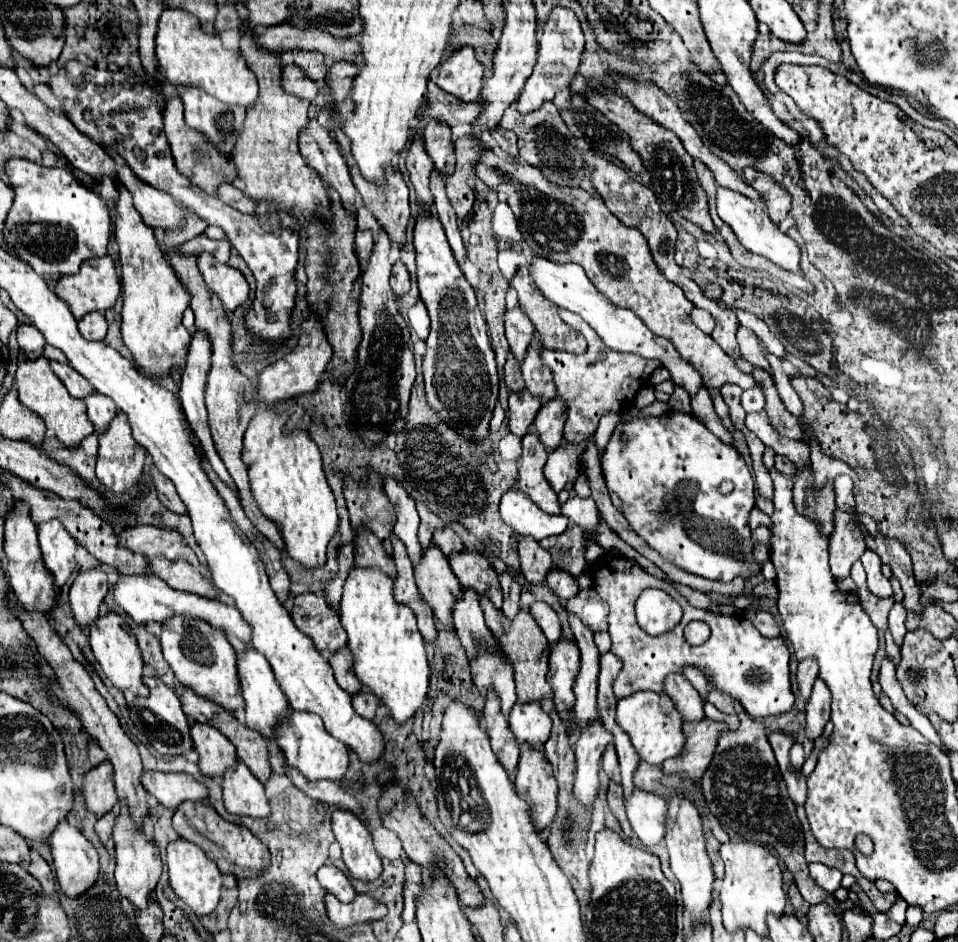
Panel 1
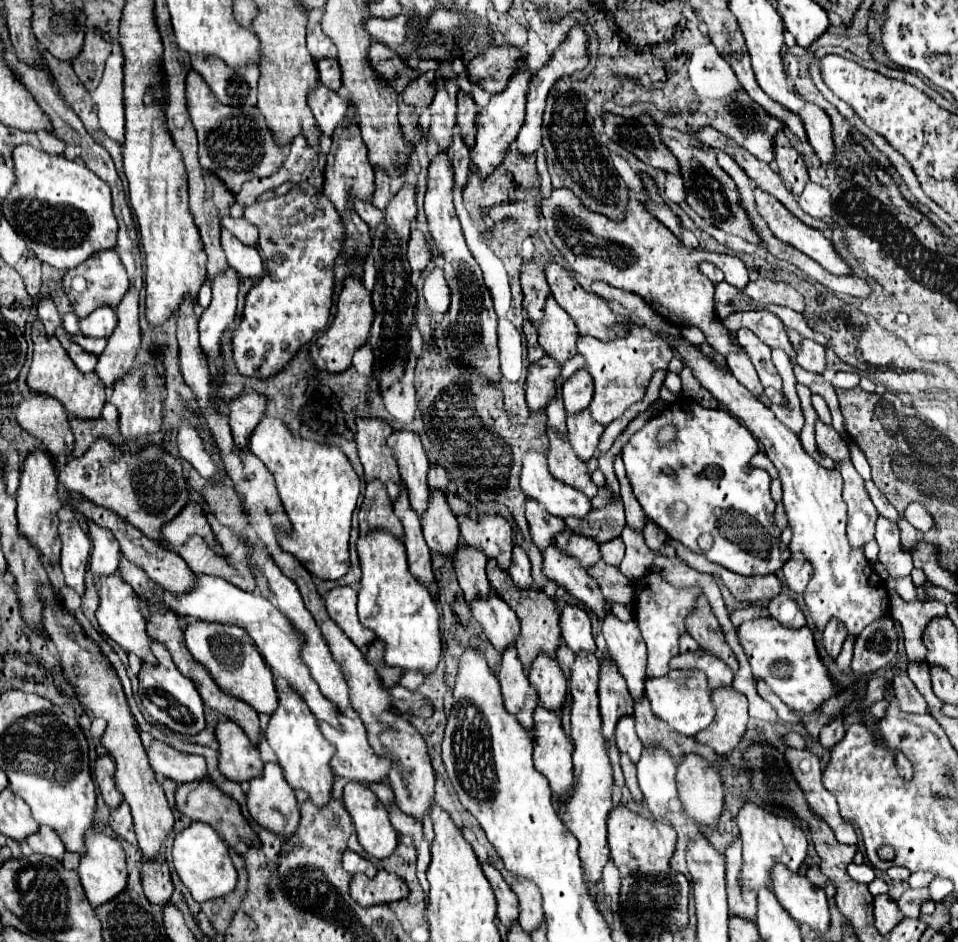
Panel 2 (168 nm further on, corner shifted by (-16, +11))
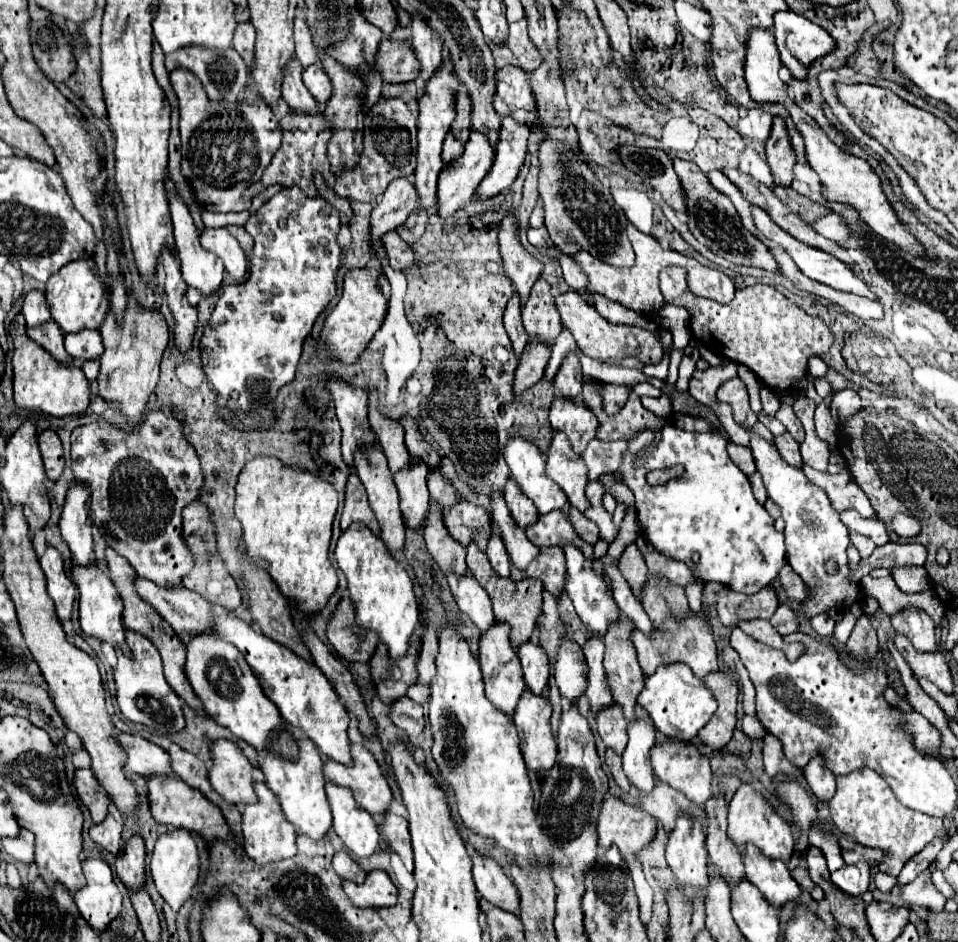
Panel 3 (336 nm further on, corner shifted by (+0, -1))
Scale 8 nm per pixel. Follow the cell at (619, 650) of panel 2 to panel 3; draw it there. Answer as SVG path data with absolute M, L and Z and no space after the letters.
M566 544L564 546L564 554L566 554L566 562L568 562L568 580L566 580L566 592L574 602L574 608L580 616L580 620L584 622L584 626L590 628L590 634L600 634L604 636L608 630L608 624L612 620L616 620L612 614L618 614L620 610L616 610L616 602L612 598L612 594L608 592L608 584L602 576L596 574L596 570L592 568L592 558L586 558L582 554L582 550L574 544Z

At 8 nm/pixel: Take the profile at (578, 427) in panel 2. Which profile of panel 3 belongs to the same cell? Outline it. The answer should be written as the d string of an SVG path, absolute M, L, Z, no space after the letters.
M556 398L552 408L550 408L550 424L554 430L566 432L572 444L572 450L576 454L582 454L588 446L588 442L594 438L596 434L596 416L588 410L588 406L584 406L584 402L580 402L580 398L572 398L572 402L568 402L566 398Z

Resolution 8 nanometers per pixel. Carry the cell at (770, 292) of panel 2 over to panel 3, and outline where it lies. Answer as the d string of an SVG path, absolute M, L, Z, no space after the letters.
M668 266L660 272L660 290L668 304L684 306L688 310L694 340L720 358L748 366L758 380L776 394L794 394L796 388L792 380L806 376L808 358L824 356L834 342L834 334L818 316L806 314L768 284L754 284L736 290L730 304L720 304L692 294L688 290L686 270L680 266Z

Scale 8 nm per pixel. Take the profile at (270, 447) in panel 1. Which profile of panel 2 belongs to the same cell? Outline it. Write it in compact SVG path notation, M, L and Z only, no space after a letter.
M264 416L252 432L250 450L274 476L282 506L292 522L292 532L278 538L280 546L318 578L336 580L344 576L350 566L350 520L360 494L358 476L346 454L338 446L294 436L278 418L270 416Z

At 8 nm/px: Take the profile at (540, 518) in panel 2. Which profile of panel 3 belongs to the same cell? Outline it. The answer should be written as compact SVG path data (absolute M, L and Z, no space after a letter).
M508 478L506 486L504 486L504 498L520 528L526 528L536 522L538 510L534 506L534 502L526 494L522 494L520 486L516 486L516 482L512 482L512 478Z

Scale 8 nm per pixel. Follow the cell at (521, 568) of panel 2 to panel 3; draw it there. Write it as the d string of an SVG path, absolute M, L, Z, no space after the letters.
M492 530L492 538L488 540L488 550L486 550L488 558L490 558L490 564L494 566L494 570L500 574L500 576L510 576L510 558L508 558L508 552L506 552L506 546L504 546L504 540L502 536Z

